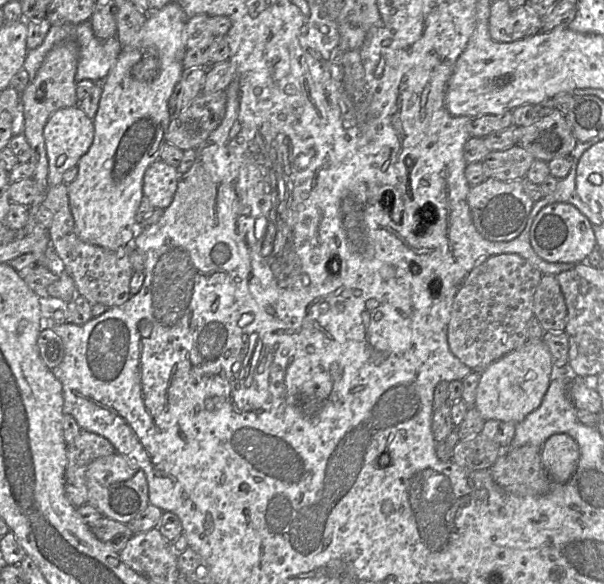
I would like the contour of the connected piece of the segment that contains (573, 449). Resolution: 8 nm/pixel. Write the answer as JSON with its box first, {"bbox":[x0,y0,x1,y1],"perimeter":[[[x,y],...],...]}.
{"bbox":[541,434,580,483],"perimeter":[[[567,434],[550,436],[542,445],[541,463],[553,483],[567,482],[577,468],[580,449]]]}

